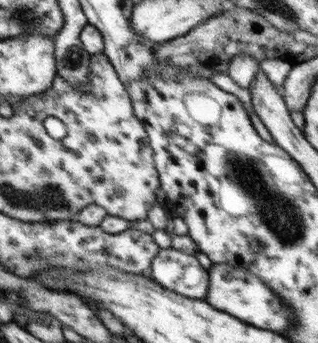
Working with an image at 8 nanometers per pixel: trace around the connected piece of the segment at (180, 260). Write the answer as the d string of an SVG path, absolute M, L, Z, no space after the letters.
M165 248L154 259L152 269L154 279L180 295L204 300L208 293L209 271L198 263L195 255Z

